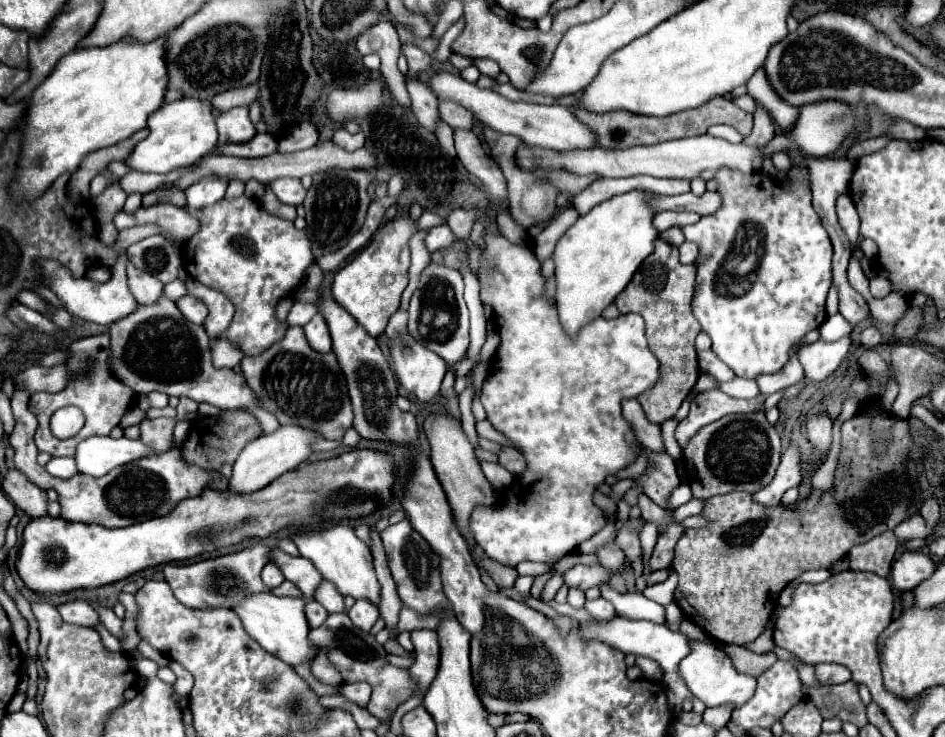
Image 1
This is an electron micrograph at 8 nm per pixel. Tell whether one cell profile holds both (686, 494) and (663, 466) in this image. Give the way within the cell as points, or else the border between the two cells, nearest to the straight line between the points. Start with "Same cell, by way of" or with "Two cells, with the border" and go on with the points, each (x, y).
Two cells, with the border (668, 509), (670, 506), (670, 495), (672, 494), (672, 491), (676, 490), (676, 487), (678, 487), (679, 482), (681, 480)

